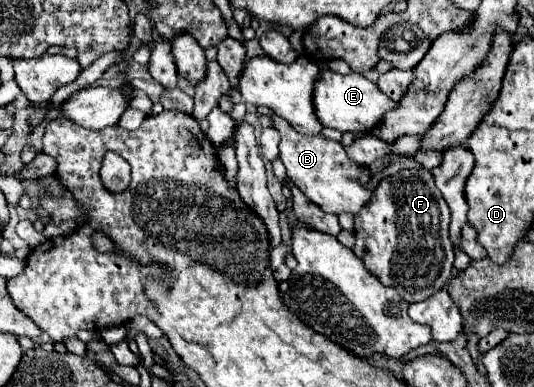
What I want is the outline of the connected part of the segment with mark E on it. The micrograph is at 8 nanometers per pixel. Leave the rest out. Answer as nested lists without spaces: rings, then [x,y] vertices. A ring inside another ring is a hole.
[[[323,68],[323,76],[315,82],[315,114],[321,120],[323,126],[327,128],[335,128],[339,132],[351,132],[357,134],[357,138],[363,138],[367,134],[371,134],[381,122],[383,116],[397,108],[397,102],[391,100],[387,94],[383,94],[375,82],[367,80],[361,74],[335,74],[331,70]]]

